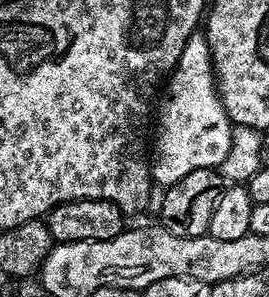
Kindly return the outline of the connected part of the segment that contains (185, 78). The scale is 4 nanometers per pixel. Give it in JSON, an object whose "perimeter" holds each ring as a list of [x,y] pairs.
{"perimeter":[[[194,33],[187,41],[187,45],[183,45],[183,53],[179,57],[177,66],[173,68],[164,84],[163,94],[155,111],[155,127],[156,123],[157,151],[155,147],[151,155],[151,178],[158,188],[164,189],[175,185],[175,181],[187,177],[187,173],[195,173],[195,169],[220,168],[227,157],[227,149],[231,149],[231,137],[235,125],[229,120],[229,114],[223,109],[223,101],[217,94],[213,53],[204,34]]]}

